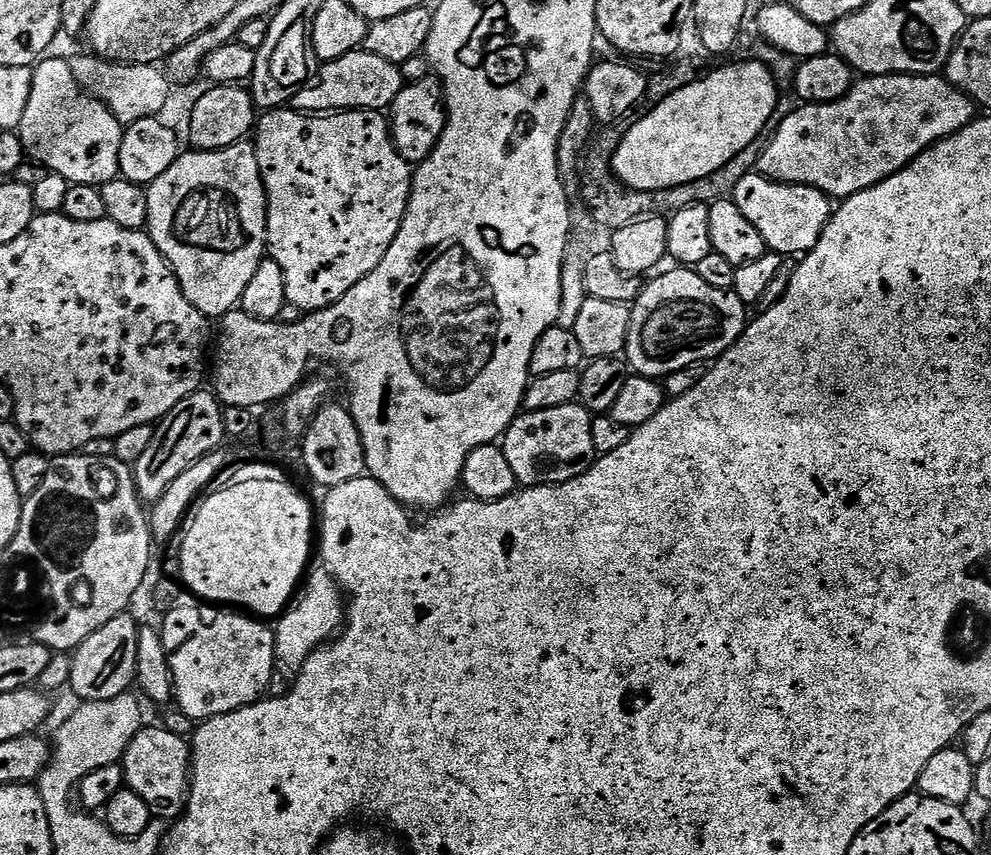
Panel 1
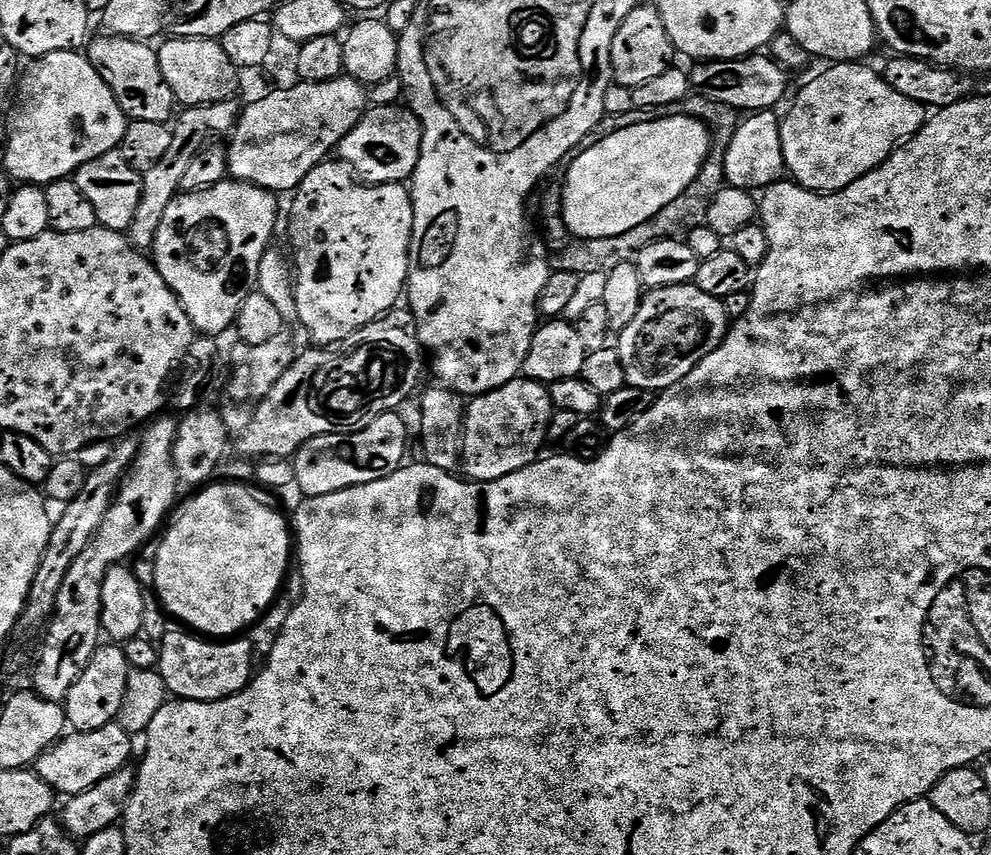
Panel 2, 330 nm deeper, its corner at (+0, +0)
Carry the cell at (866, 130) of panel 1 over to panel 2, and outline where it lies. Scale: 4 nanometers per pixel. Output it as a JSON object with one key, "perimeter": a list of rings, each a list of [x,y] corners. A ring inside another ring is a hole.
{"perimeter":[[[836,62],[831,66],[825,67],[821,76],[816,76],[800,93],[796,96],[796,101],[788,108],[788,113],[782,116],[780,123],[782,154],[785,158],[785,166],[787,175],[791,177],[795,183],[801,188],[809,188],[812,192],[840,192],[846,186],[850,186],[860,176],[865,176],[868,172],[872,172],[878,165],[884,163],[893,152],[896,151],[901,142],[907,141],[916,135],[924,126],[926,119],[926,109],[924,105],[914,102],[910,98],[906,98],[906,94],[898,94],[898,90],[894,90],[894,86],[890,86],[885,82],[883,75],[879,71],[876,72],[872,68],[867,68],[864,62]]]}

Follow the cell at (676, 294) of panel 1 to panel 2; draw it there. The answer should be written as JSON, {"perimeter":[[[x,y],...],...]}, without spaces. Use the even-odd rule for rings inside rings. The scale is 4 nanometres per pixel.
{"perimeter":[[[695,283],[651,289],[645,295],[634,322],[630,322],[630,326],[626,326],[626,330],[618,336],[618,351],[622,366],[626,370],[627,387],[641,388],[657,394],[673,388],[679,380],[686,378],[686,374],[690,374],[690,370],[694,370],[694,366],[698,366],[698,362],[702,362],[702,358],[706,358],[719,344],[723,344],[729,327],[730,321],[724,309],[724,301],[717,296],[706,294],[697,288]]]}

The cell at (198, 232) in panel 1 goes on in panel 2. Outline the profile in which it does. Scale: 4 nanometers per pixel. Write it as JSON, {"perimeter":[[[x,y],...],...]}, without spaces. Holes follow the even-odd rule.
{"perimeter":[[[225,178],[222,183],[200,192],[178,194],[170,206],[166,206],[162,226],[158,226],[150,252],[156,269],[166,278],[166,286],[170,286],[178,302],[182,302],[182,310],[186,310],[197,333],[217,334],[235,325],[242,302],[256,288],[258,262],[262,262],[265,252],[269,251],[271,244],[268,243],[276,232],[276,200],[277,197],[265,188]]]}

